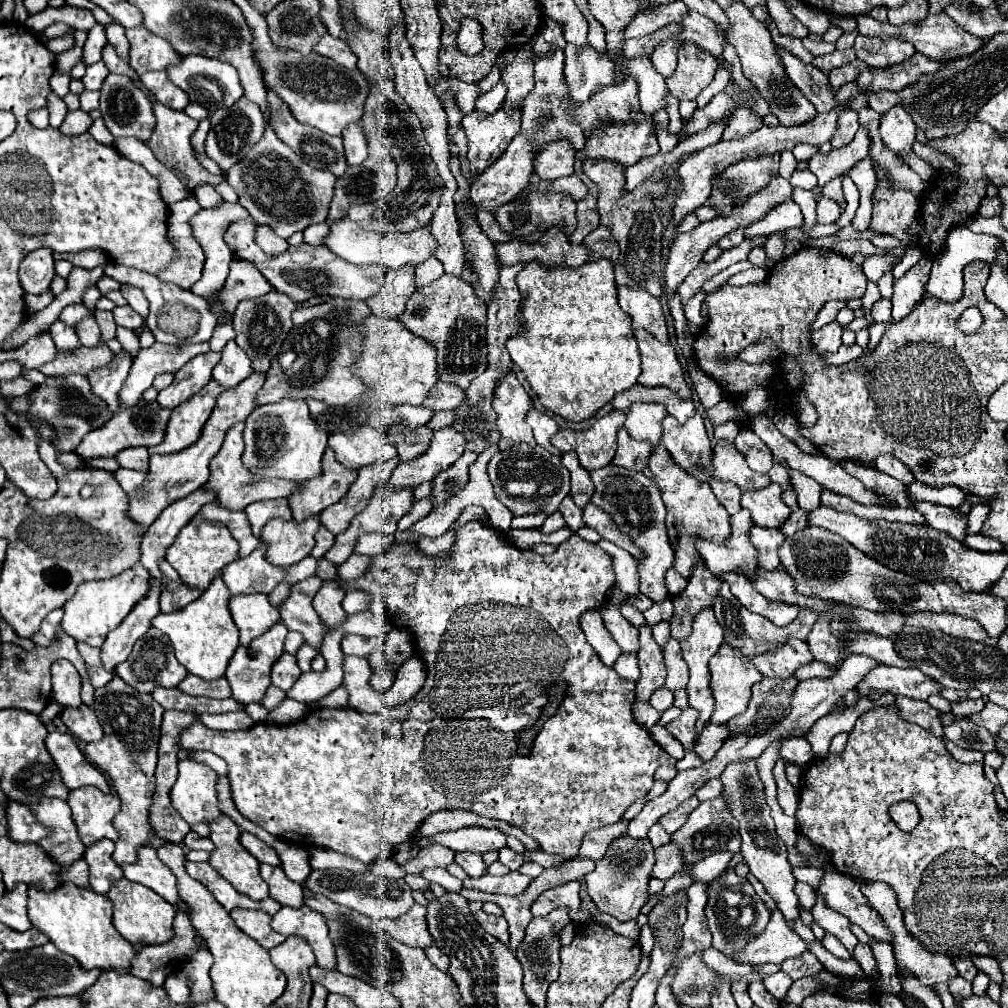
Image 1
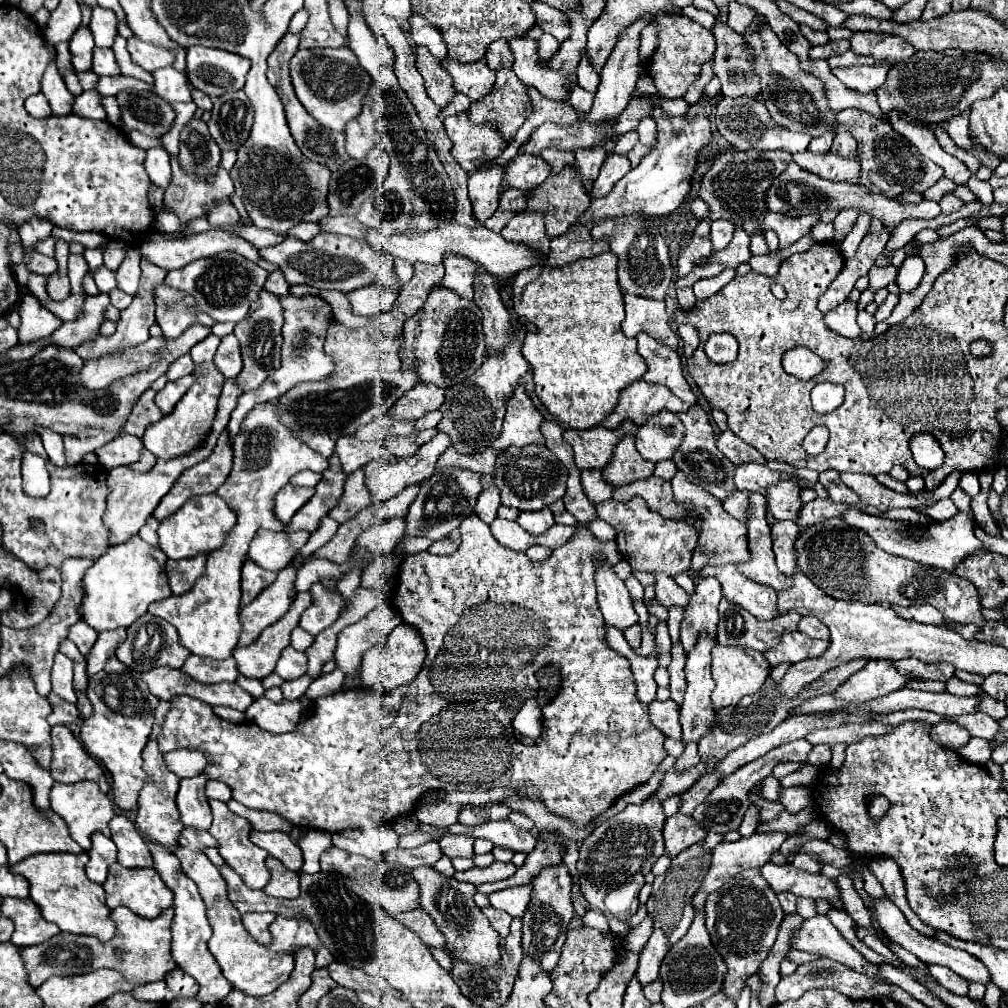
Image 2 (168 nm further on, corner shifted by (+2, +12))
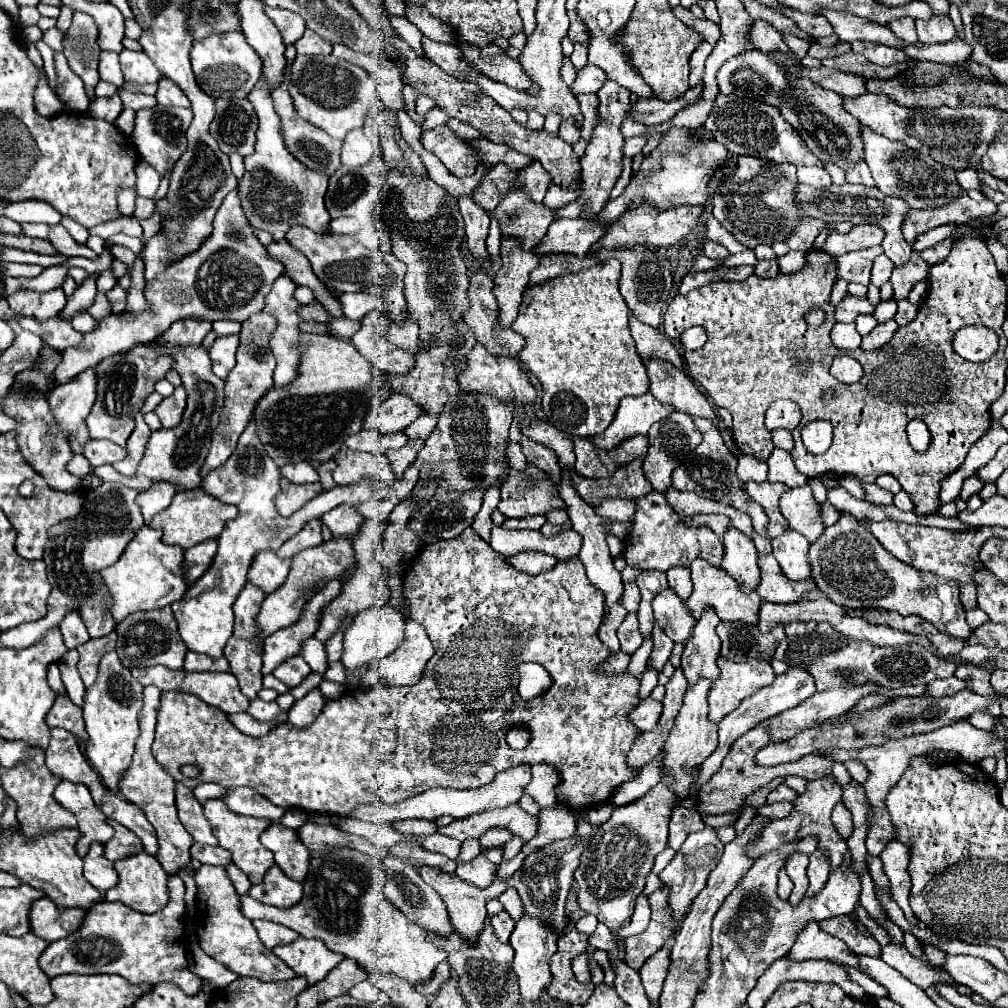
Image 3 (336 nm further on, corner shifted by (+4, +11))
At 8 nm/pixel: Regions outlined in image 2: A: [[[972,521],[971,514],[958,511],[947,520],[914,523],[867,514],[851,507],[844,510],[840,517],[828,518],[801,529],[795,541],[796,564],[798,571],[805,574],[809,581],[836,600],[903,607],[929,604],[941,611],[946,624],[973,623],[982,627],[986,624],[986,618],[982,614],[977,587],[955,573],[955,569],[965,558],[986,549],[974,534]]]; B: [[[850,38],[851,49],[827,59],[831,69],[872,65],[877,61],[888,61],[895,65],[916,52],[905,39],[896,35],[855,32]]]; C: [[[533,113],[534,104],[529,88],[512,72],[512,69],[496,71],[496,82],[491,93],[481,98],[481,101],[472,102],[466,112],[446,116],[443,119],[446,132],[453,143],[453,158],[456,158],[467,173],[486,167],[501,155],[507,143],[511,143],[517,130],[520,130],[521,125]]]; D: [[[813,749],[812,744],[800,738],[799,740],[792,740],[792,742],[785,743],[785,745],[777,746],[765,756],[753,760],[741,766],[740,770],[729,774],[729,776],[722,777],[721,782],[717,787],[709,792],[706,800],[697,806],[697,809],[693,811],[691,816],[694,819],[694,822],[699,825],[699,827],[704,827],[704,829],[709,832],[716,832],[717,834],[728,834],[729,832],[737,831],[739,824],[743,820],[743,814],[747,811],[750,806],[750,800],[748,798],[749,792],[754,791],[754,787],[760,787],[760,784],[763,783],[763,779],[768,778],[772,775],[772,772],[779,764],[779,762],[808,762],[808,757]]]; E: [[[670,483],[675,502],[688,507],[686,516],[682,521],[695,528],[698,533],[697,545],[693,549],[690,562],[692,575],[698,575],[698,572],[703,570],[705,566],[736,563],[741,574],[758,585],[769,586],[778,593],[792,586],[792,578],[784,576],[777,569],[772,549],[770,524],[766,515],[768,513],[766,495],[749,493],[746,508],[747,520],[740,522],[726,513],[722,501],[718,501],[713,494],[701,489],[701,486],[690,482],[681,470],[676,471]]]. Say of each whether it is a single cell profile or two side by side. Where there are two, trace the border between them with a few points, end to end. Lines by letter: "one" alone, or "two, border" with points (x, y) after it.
A: two, border (839, 519), (862, 529), (882, 549), (891, 554), (954, 573)
B: two, border (849, 49), (855, 53), (872, 56), (877, 60)
C: two, border (466, 111), (475, 123), (483, 123), (485, 121), (493, 123), (506, 143)
D: one
E: two, border (744, 522), (747, 531), (749, 557), (736, 563)

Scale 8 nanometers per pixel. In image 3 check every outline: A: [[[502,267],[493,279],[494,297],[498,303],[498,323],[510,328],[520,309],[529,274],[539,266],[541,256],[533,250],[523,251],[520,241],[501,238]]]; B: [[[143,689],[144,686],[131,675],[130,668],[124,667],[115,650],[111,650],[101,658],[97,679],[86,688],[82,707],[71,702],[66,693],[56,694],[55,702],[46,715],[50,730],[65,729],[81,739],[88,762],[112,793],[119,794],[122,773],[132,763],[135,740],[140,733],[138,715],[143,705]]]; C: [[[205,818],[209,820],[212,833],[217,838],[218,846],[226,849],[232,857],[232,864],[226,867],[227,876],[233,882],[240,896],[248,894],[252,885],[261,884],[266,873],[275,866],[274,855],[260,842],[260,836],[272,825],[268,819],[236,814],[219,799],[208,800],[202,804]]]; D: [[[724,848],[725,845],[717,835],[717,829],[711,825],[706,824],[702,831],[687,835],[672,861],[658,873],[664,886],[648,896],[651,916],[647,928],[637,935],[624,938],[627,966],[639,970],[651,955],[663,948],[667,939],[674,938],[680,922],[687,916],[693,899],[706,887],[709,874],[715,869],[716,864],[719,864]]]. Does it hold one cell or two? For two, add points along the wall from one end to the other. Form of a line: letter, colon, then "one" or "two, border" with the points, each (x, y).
A: one
B: two, border (82, 707), (84, 728), (87, 733), (86, 744)
C: two, border (232, 864), (243, 873), (252, 884)
D: two, border (664, 886), (669, 891), (667, 905), (671, 910), (671, 917), (678, 924)

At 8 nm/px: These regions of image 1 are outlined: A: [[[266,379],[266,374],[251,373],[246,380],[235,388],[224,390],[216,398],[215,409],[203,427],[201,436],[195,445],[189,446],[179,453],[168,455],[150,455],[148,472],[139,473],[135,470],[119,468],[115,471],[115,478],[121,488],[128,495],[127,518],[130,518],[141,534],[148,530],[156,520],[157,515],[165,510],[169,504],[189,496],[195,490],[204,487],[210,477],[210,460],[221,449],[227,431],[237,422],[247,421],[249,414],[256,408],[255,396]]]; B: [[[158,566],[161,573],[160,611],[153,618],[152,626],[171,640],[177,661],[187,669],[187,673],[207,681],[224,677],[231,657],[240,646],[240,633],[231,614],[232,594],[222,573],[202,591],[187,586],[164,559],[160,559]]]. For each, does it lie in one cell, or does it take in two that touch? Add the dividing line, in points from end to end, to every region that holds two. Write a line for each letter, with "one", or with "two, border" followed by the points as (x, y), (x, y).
A: two, border (146, 473), (139, 488), (127, 494)
B: two, border (202, 591), (199, 597), (179, 609), (168, 612), (160, 611)

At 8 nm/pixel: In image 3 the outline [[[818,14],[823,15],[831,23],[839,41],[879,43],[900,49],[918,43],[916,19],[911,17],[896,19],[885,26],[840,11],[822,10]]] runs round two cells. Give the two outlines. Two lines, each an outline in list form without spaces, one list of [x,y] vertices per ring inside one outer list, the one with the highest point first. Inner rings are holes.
[[[822,10],[818,12],[823,15],[834,29],[839,41],[852,43],[852,41],[863,41],[879,43],[893,48],[907,48],[910,44],[903,42],[890,31],[889,27],[879,25],[840,11]]]
[[[902,17],[901,19],[896,19],[896,21],[891,21],[886,27],[889,27],[890,31],[893,31],[898,39],[909,44],[918,43],[918,33],[916,32],[916,19],[911,19],[911,17]]]

